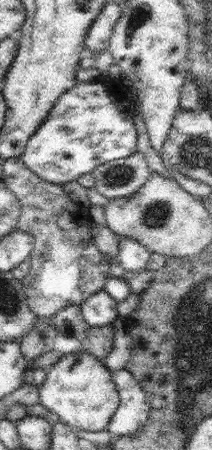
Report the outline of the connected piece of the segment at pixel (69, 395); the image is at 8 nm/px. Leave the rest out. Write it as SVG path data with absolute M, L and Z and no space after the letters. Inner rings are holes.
M85 350L68 353L51 367L48 380L40 387L40 399L56 419L70 424L74 430L92 432L108 430L121 405L121 394L113 372L103 359Z

